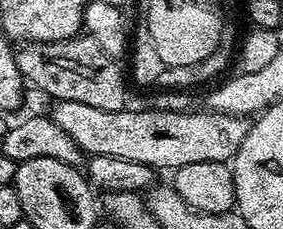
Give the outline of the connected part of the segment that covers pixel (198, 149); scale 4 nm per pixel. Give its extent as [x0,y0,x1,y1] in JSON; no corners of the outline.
[52,101,251,172]

